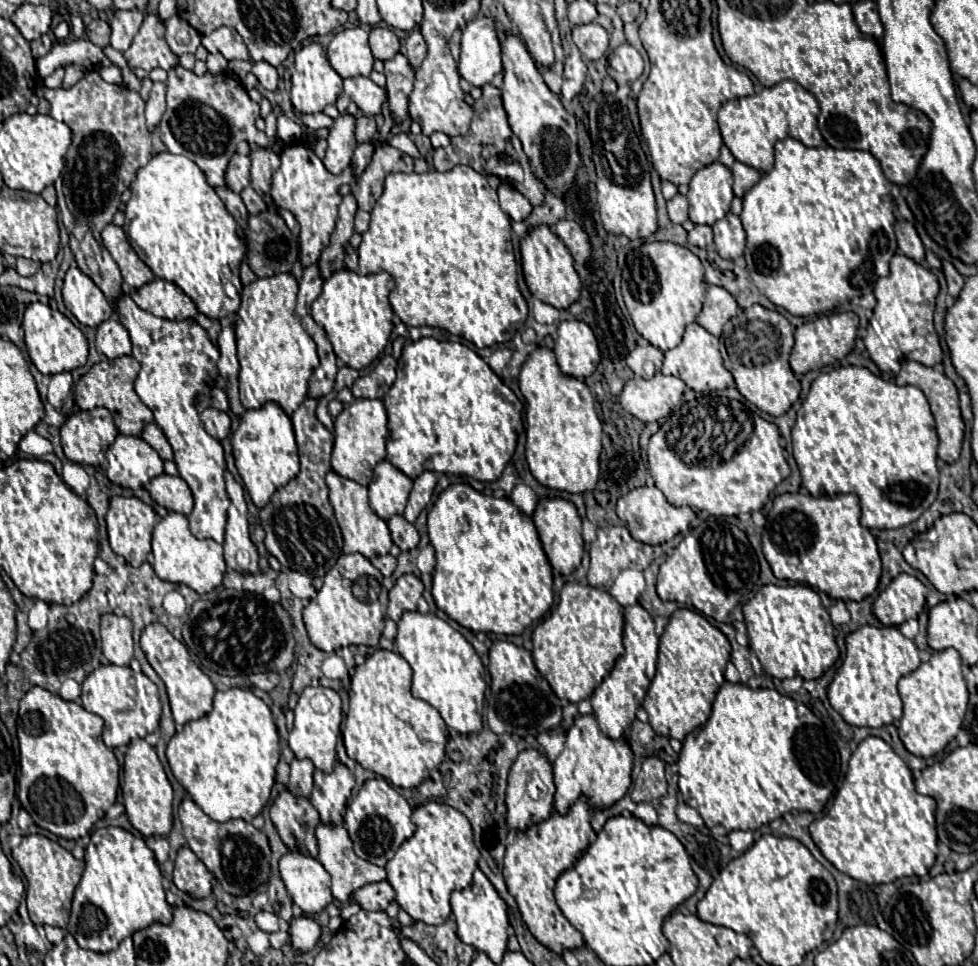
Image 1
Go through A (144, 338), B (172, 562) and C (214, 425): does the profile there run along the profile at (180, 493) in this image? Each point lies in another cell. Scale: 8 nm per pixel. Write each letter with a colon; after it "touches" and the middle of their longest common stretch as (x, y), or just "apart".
A: touches (190, 490)
B: touches (178, 513)
C: apart

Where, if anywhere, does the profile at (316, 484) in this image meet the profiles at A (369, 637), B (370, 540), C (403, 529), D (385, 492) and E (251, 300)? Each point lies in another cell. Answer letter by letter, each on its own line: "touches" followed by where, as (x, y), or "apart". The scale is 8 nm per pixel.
A: touches (332, 567)
B: touches (333, 511)
C: apart
D: apart
E: touches (299, 406)

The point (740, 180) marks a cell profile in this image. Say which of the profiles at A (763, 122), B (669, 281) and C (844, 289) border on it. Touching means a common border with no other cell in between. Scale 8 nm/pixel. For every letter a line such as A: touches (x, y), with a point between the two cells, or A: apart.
A: touches (748, 165)
B: apart
C: touches (753, 186)

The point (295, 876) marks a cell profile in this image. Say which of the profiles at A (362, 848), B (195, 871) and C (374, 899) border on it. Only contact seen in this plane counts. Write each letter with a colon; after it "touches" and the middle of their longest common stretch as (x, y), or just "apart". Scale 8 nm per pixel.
A: apart
B: apart
C: apart

